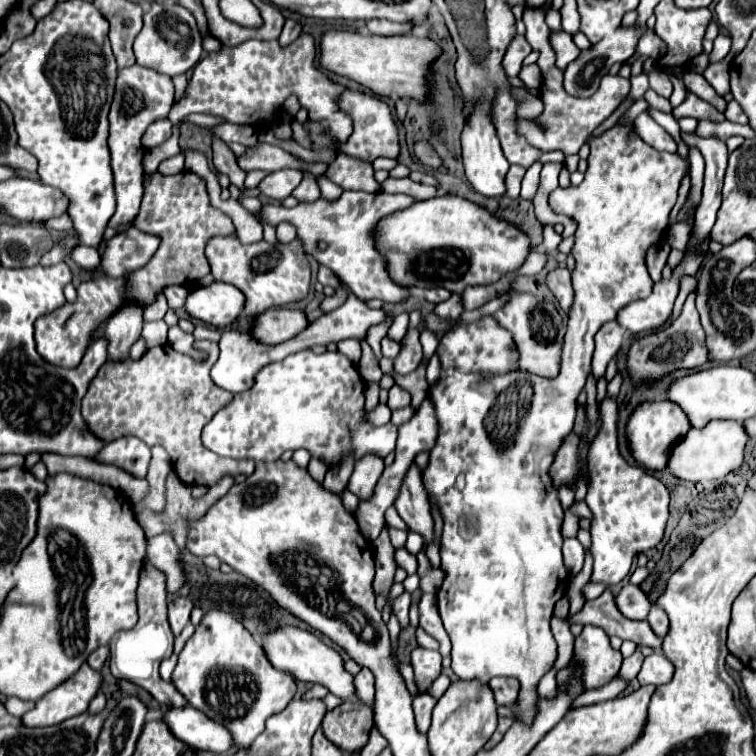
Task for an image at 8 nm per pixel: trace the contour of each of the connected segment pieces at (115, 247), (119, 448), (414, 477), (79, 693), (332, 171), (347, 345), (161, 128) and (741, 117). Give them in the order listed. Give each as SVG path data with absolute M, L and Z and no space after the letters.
M127 228L107 242L99 270L111 278L119 278L147 264L157 248L157 236L151 236L139 228Z
M127 436L105 444L103 450L93 460L103 464L115 464L137 478L145 478L151 462L151 450L139 438Z
M413 462L407 474L403 476L401 490L393 502L399 516L407 522L409 530L421 534L427 542L433 540L433 516L427 500L427 492L421 484L421 470Z
M87 664L75 672L75 676L67 678L63 684L47 692L31 712L27 712L21 722L29 728L39 726L55 726L67 718L73 718L87 710L91 698L97 694L101 686L101 672L91 670Z
M339 151L335 161L329 165L326 176L343 190L363 190L379 192L381 186L374 178L372 164L359 158L351 157Z
M343 340L337 346L339 346L339 352L343 352L351 362L359 362L359 358L361 358L361 346L359 346L357 340Z
M157 120L157 124L151 124L151 128L147 128L147 132L143 136L143 146L155 148L155 146L163 144L165 140L171 138L171 128L173 128L173 124L169 120Z
M735 100L727 102L727 108L725 108L725 116L727 116L727 120L729 121L742 122L743 124L747 124L747 116L743 114L743 110L739 108L739 104L737 104Z

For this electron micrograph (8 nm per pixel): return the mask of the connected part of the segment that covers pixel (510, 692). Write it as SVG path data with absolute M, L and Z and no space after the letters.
M493 678L493 680L489 680L487 686L493 690L497 704L505 704L505 706L515 704L515 694L519 692L519 682L517 680Z

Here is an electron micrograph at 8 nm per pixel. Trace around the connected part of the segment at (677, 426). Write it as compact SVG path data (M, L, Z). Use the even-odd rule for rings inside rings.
M669 400L643 402L635 408L635 412L631 414L631 418L627 422L627 438L629 438L631 454L647 470L665 470L669 464L669 458L671 458L671 448L683 436L687 436L689 430L691 430L691 422L689 422L687 414L679 408L679 404L669 402Z

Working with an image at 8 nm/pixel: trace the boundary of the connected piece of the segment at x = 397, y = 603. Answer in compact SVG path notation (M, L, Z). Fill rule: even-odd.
M403 592L401 596L397 596L395 600L393 600L393 612L397 614L397 618L399 618L399 622L401 622L401 628L405 628L407 626L407 618L409 618L409 602L411 602L411 596L409 596L409 592Z

